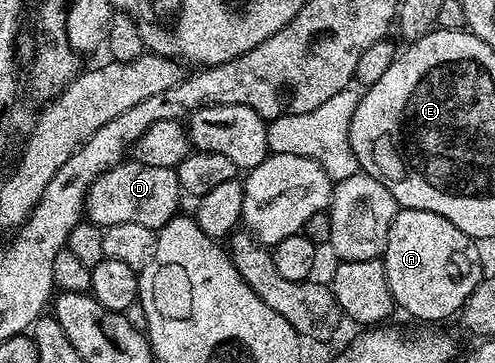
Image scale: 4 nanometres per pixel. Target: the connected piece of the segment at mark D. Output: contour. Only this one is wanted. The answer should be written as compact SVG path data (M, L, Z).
M122 161L107 173L98 177L89 186L89 195L85 199L85 215L88 222L104 229L111 225L147 225L147 229L160 231L167 221L179 214L177 207L183 200L179 177L172 167L143 165L136 161Z

